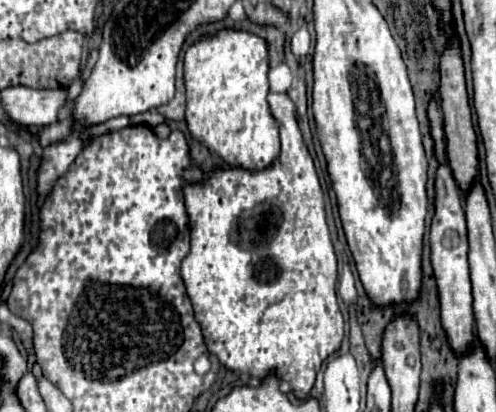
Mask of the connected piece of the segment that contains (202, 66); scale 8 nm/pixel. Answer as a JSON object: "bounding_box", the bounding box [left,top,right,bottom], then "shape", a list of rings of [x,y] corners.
{"bounding_box":[184,29,280,171],"shape":[[[224,29],[214,37],[204,37],[186,51],[184,57],[186,79],[186,123],[194,139],[224,159],[230,167],[248,171],[266,169],[280,153],[278,125],[270,113],[268,95],[268,43],[246,31]]]}

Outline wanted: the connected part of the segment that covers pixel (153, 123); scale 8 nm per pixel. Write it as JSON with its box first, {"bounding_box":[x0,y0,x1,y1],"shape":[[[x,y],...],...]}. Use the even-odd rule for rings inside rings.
{"bounding_box":[131,111,165,127],"shape":[[[147,111],[138,115],[132,116],[131,120],[133,124],[146,124],[150,127],[156,127],[165,122],[165,118],[156,111]]]}

